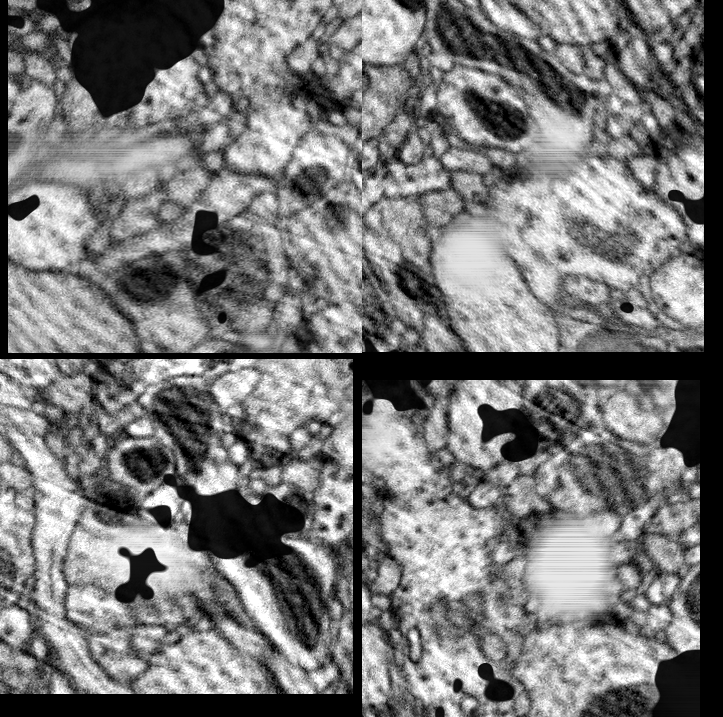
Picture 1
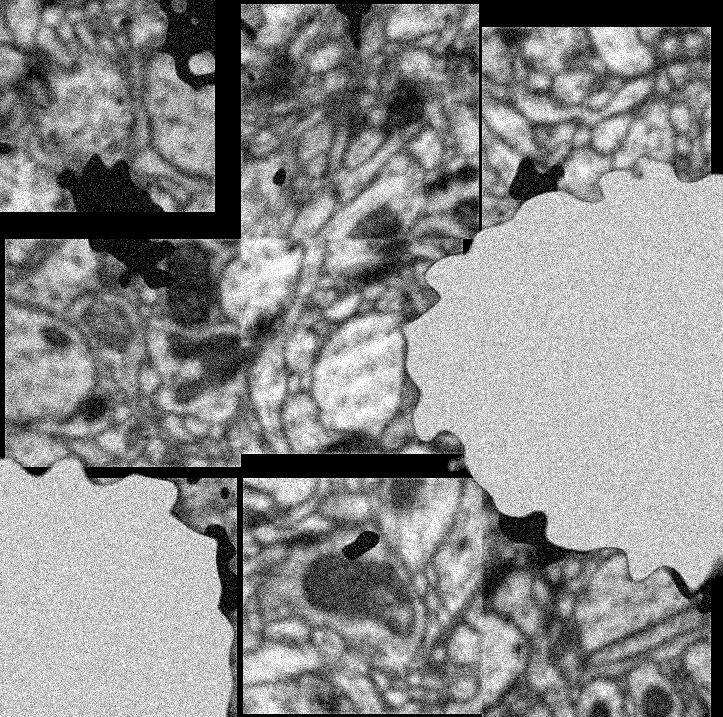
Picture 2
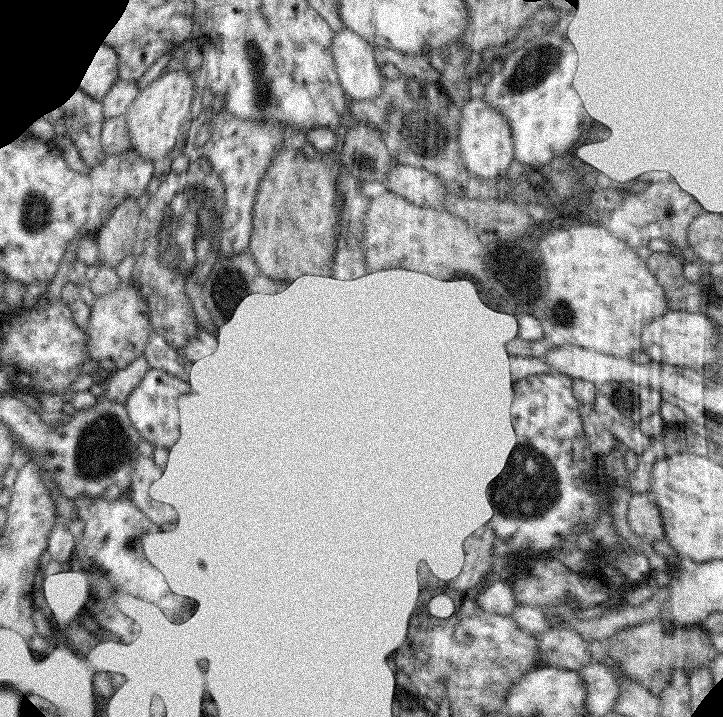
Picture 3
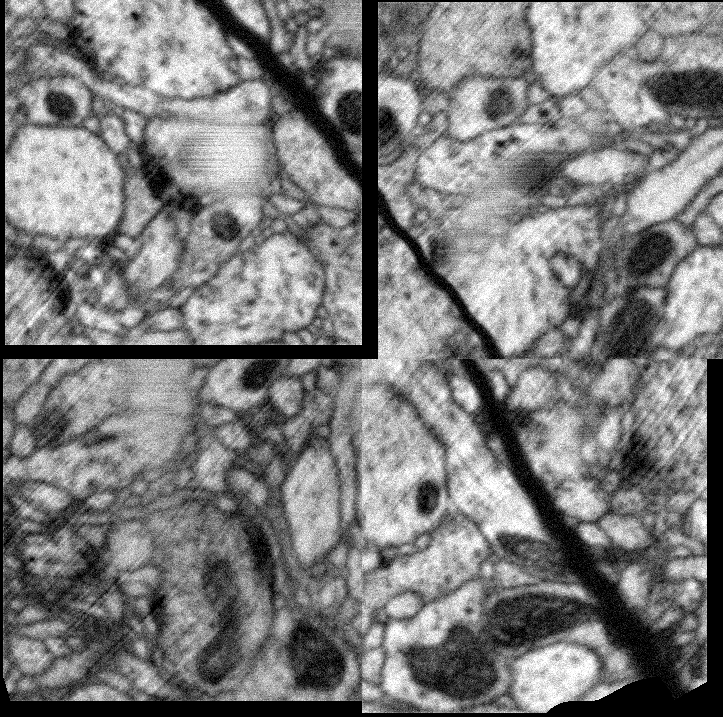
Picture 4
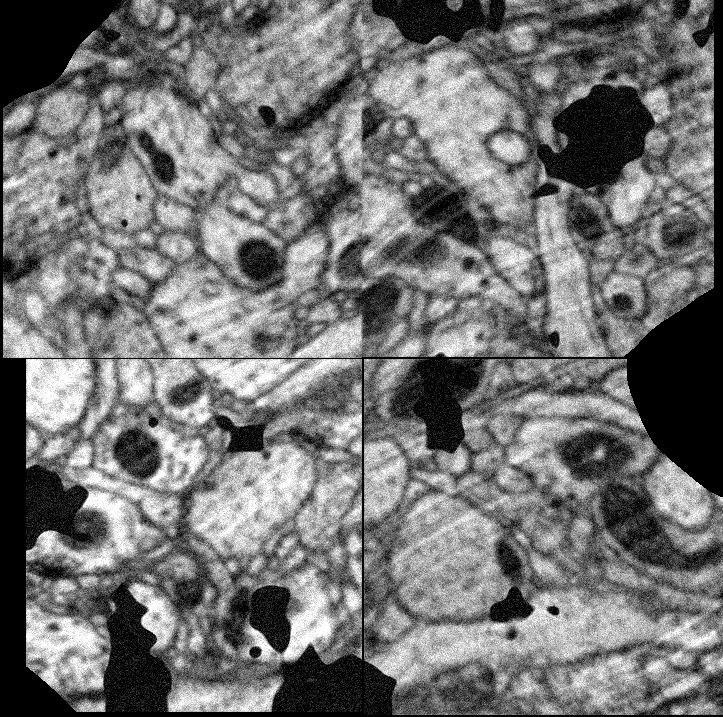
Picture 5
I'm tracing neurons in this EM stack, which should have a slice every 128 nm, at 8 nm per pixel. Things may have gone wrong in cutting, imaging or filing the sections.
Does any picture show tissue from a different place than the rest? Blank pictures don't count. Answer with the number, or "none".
3

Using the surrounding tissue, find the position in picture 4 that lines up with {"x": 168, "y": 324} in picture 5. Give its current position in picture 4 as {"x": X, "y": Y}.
{"x": 203, "y": 301}

